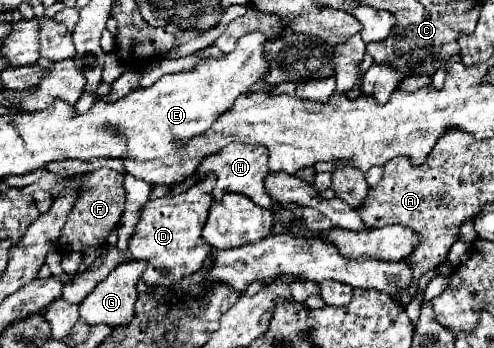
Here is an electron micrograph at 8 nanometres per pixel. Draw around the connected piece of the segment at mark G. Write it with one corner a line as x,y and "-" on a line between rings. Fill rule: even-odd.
129,261
125,265
119,265
117,269
113,269
109,273
107,279
103,279
93,291
91,295
87,295
87,299
79,305
79,313
81,313
81,319
89,325
99,325
99,323
109,323
109,325
127,325
131,323
135,311
133,311
133,305
137,301
137,283
143,275
143,271
147,269
147,263
145,261

